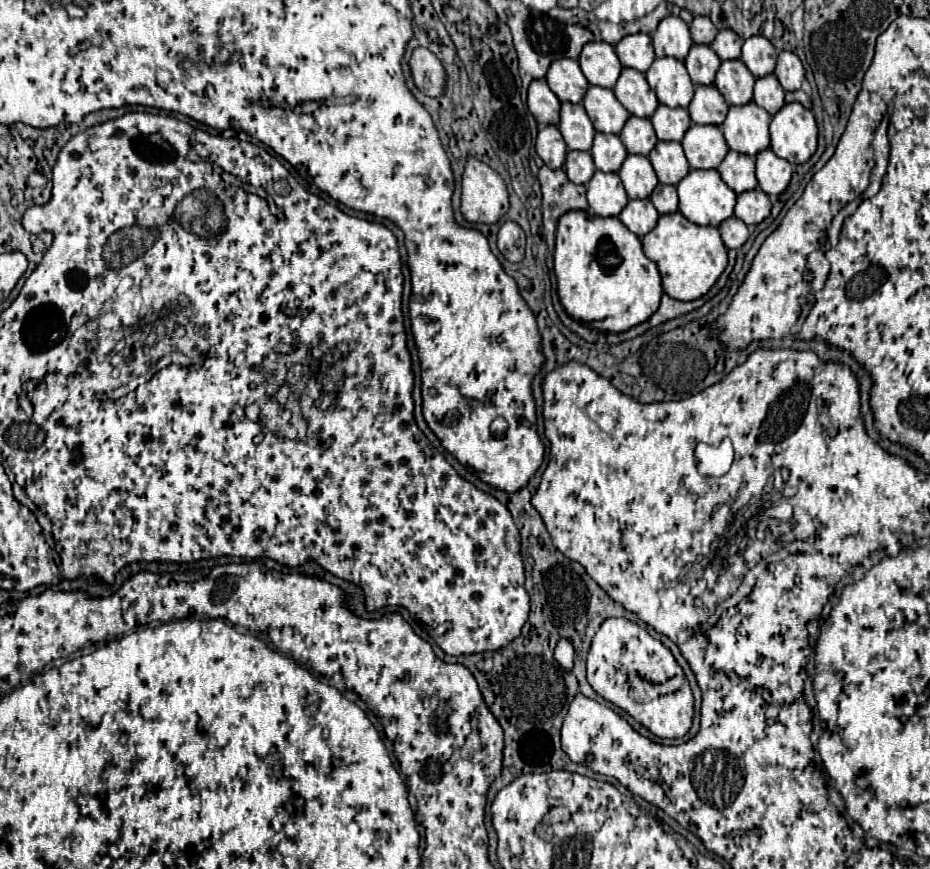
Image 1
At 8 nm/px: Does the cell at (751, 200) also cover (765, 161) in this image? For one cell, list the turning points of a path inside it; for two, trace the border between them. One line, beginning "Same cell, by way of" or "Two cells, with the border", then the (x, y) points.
Two cells, with the border (759, 186), (760, 189), (762, 189), (762, 191), (765, 191), (773, 200)

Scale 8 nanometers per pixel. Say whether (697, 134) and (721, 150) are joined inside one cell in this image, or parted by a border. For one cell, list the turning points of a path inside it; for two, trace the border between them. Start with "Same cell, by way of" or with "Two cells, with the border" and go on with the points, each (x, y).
Same cell, by way of (708, 147)

